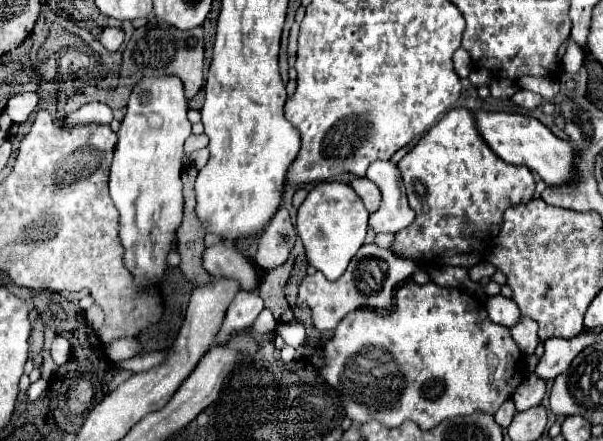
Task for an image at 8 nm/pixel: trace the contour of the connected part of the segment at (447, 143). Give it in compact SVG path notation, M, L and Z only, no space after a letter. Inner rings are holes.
M458 107L448 111L422 139L400 159L398 169L406 187L406 197L412 209L416 211L414 225L402 229L394 239L394 253L400 257L410 257L418 261L442 263L442 265L460 265L474 267L482 261L482 253L476 255L472 249L484 249L490 245L490 227L500 225L502 213L518 203L528 203L534 193L534 177L526 167L504 163L494 151L488 149L482 135L476 127L476 117L472 111Z

